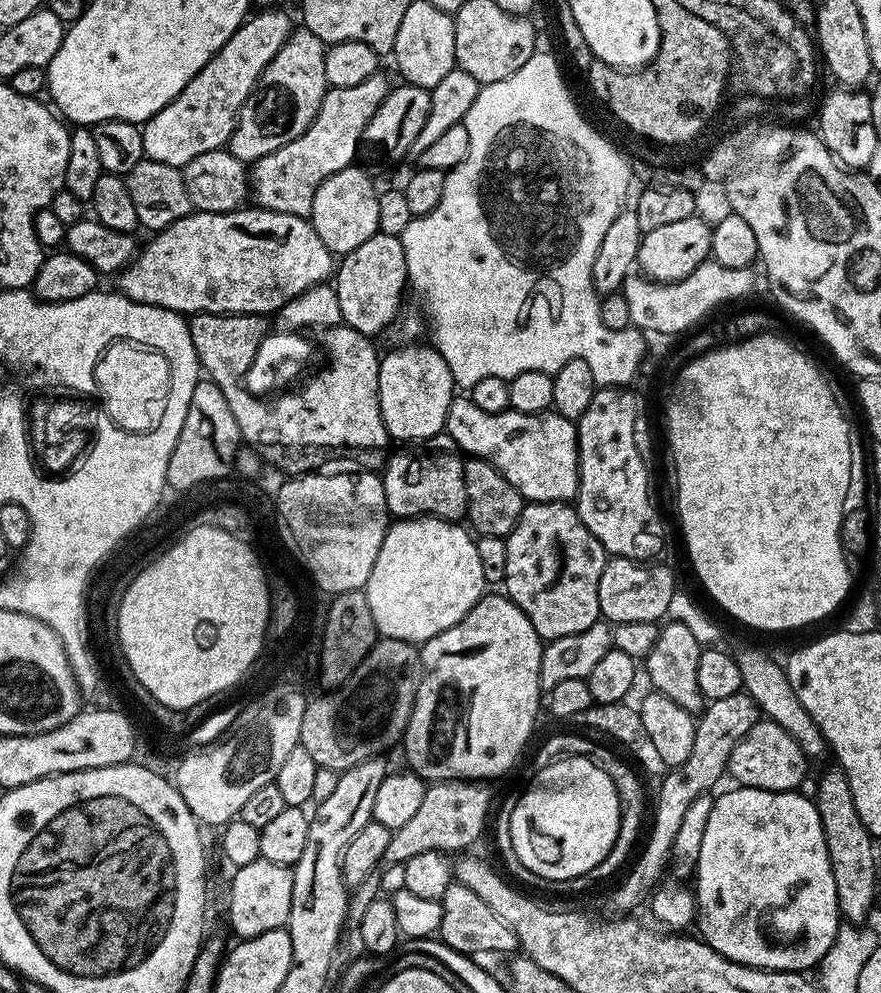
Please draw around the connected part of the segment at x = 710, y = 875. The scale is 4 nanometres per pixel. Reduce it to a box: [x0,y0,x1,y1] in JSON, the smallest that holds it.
[694,786,842,973]

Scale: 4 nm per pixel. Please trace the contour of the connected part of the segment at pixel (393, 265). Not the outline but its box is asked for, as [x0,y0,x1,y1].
[334,234,408,337]

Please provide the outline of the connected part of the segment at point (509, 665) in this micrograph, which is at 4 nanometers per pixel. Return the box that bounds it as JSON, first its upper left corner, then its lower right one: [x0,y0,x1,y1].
[402,594,545,782]

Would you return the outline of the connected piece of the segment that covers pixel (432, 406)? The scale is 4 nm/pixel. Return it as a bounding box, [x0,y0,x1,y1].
[378,342,454,442]

